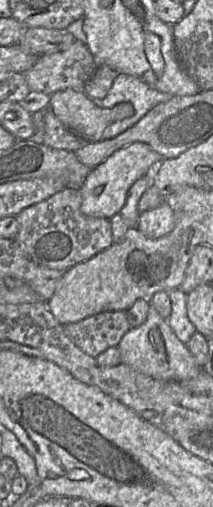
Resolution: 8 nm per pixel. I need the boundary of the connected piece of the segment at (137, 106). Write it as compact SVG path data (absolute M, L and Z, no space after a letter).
M118 73L104 98L91 99L94 104L101 108L113 108L117 104L129 102L134 107L134 114L128 118L110 123L102 134L102 140L115 138L135 125L156 105L167 102L171 98L170 94L153 89L135 76Z

